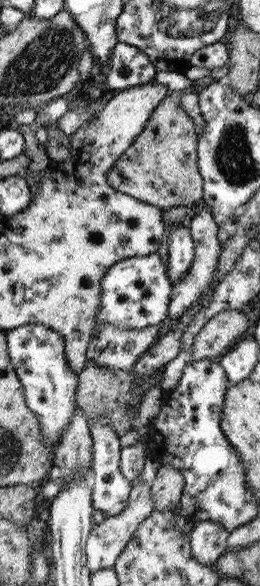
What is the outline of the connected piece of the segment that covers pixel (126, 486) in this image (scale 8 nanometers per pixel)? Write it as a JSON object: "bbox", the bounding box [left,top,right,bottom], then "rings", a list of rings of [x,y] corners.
{"bbox":[89,416,132,517],"rings":[[[100,416],[99,418],[92,420],[89,426],[93,440],[93,460],[91,461],[91,469],[89,471],[93,493],[93,506],[95,509],[99,509],[99,511],[106,513],[108,517],[112,517],[122,513],[122,511],[125,510],[132,486],[131,482],[129,482],[124,475],[122,475],[119,468],[121,458],[120,437],[119,435],[116,435],[117,433],[109,424],[108,418],[103,418]]]}

